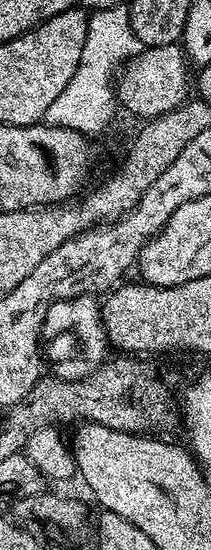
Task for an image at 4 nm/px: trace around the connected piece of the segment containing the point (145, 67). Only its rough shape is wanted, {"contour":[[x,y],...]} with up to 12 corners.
{"contour":[[147,47],[121,68],[116,99],[150,119],[188,99],[186,52]]}

